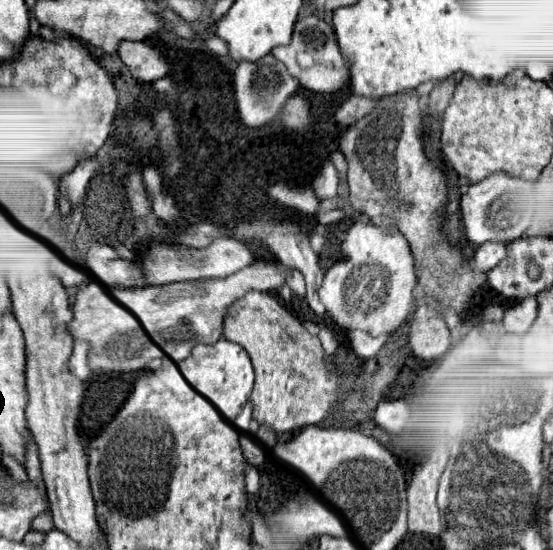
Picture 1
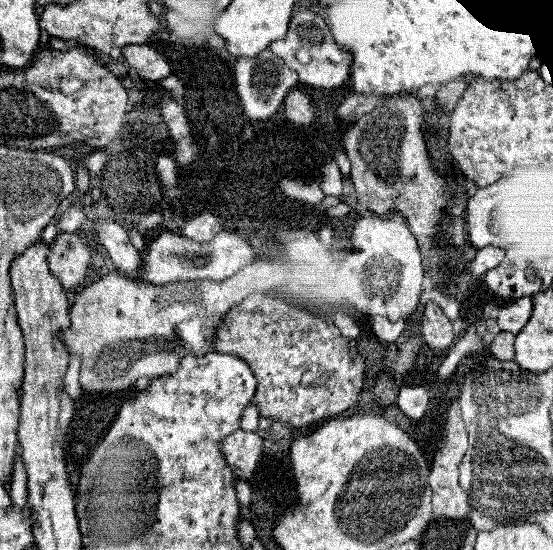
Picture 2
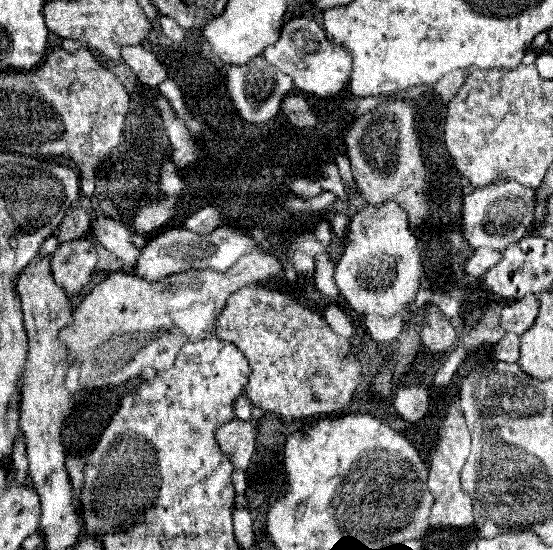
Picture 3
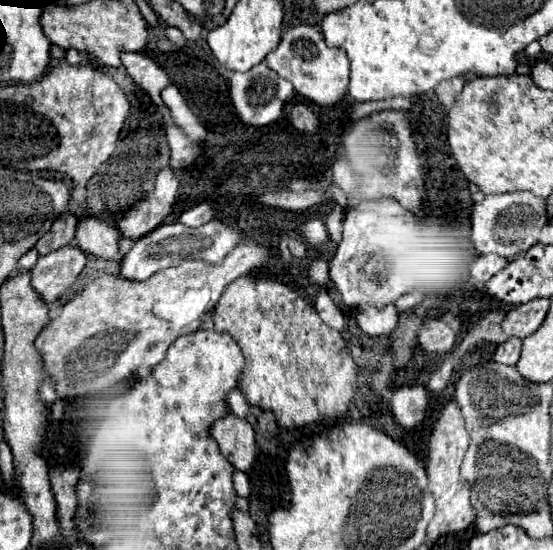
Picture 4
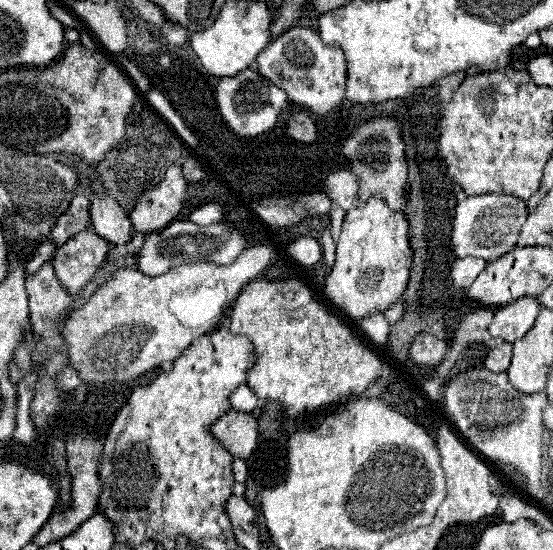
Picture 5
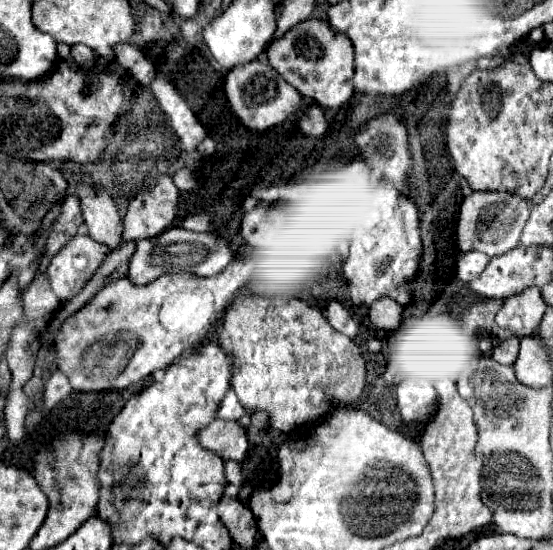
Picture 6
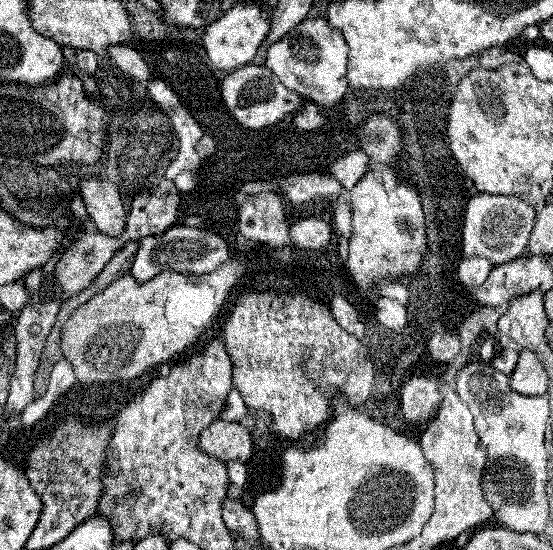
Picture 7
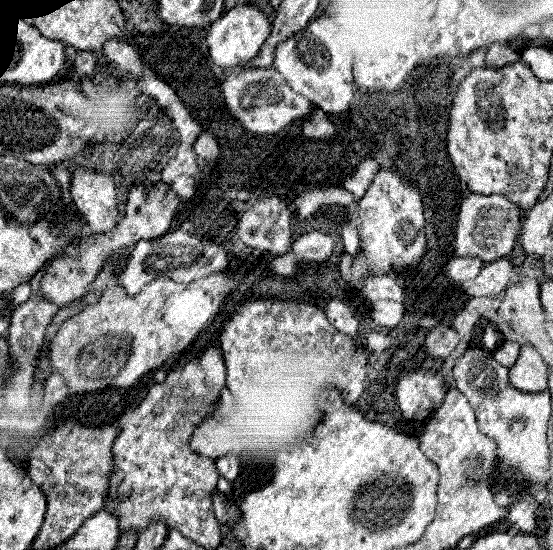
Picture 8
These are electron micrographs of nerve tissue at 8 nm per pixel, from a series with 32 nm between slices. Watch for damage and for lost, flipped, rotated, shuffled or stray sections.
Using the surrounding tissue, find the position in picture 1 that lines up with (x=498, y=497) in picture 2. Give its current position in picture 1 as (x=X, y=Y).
(x=475, y=517)

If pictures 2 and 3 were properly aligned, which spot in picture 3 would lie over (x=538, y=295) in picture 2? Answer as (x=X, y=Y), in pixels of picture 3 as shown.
(x=541, y=295)

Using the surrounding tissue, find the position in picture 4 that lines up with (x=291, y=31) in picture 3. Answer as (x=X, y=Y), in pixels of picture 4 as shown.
(x=291, y=37)

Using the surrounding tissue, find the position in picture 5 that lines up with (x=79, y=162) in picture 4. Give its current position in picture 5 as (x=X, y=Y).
(x=92, y=144)

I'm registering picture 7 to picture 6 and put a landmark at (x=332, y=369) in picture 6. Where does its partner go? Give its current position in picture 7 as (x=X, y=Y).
(x=341, y=371)

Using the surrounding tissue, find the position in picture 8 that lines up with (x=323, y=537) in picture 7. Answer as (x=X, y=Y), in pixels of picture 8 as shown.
(x=318, y=535)

